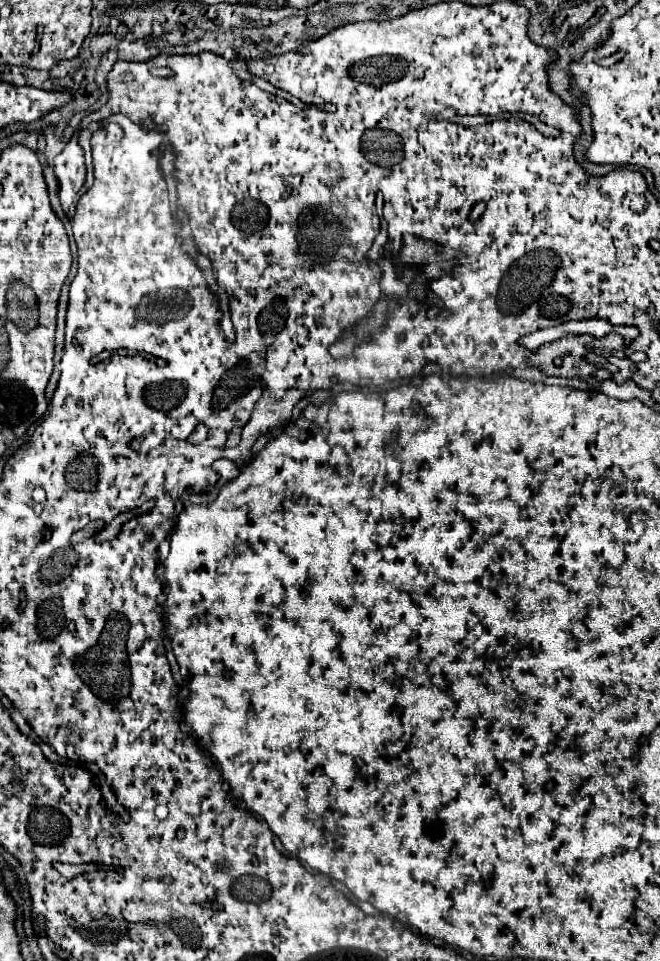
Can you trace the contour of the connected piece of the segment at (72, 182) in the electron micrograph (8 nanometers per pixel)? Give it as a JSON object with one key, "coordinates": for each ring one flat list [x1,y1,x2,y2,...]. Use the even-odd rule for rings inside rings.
{"coordinates":[[77,136,65,146,65,150,55,158,55,174,61,182,61,192,71,192,65,196,75,196,79,188,85,184,85,162,83,148,77,142]]}

